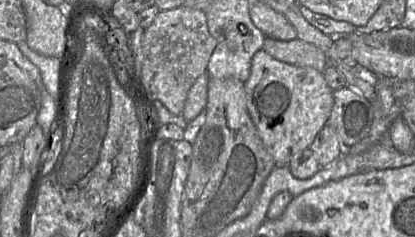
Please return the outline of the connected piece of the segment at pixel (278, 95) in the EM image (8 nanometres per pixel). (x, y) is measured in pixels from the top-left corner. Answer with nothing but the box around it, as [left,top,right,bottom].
[245,49,334,166]

